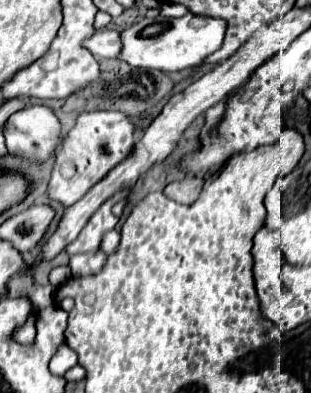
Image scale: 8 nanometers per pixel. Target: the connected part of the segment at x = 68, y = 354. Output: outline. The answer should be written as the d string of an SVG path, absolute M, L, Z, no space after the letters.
M60 345L58 351L54 353L54 357L50 359L50 371L54 375L64 375L76 363L78 363L78 357L74 355L74 351L70 351L70 347L66 347L66 345Z

